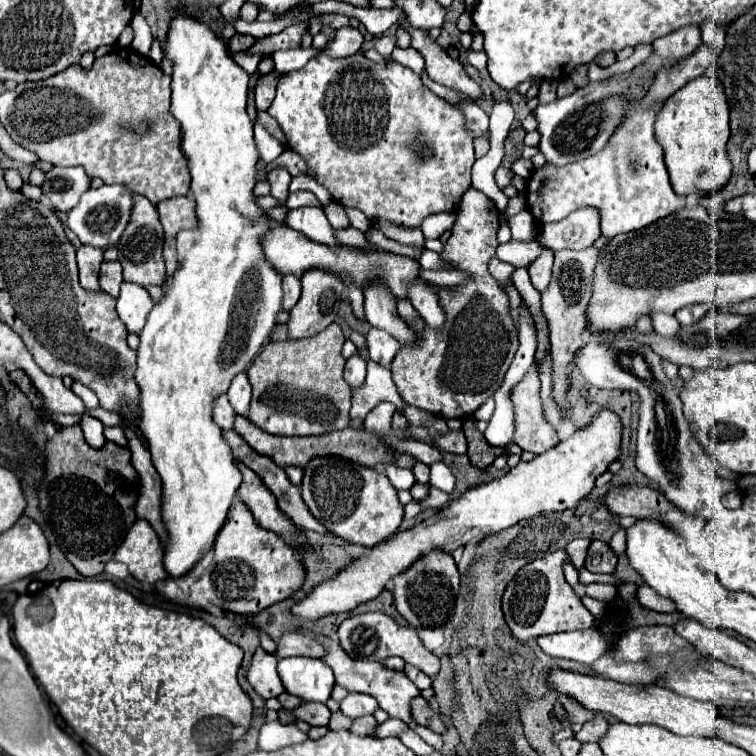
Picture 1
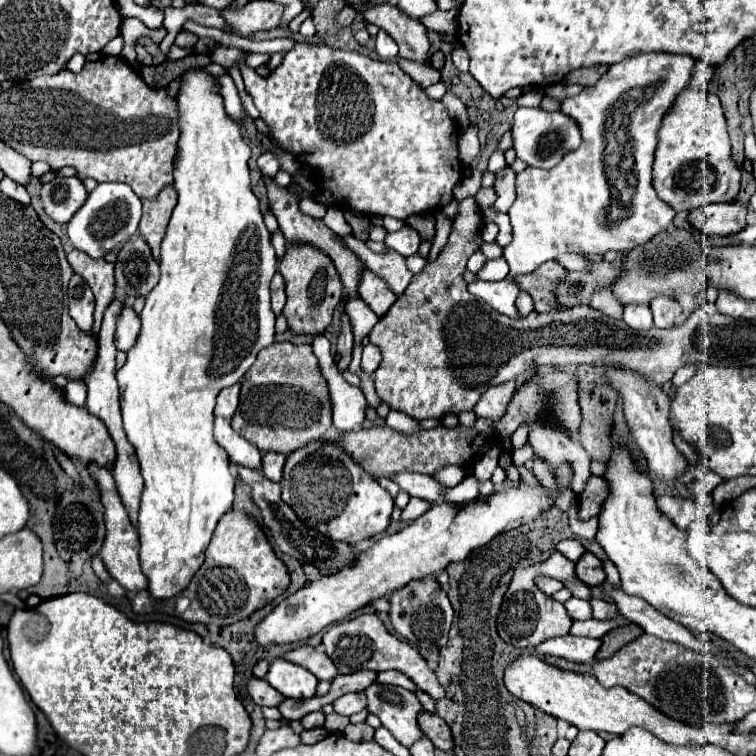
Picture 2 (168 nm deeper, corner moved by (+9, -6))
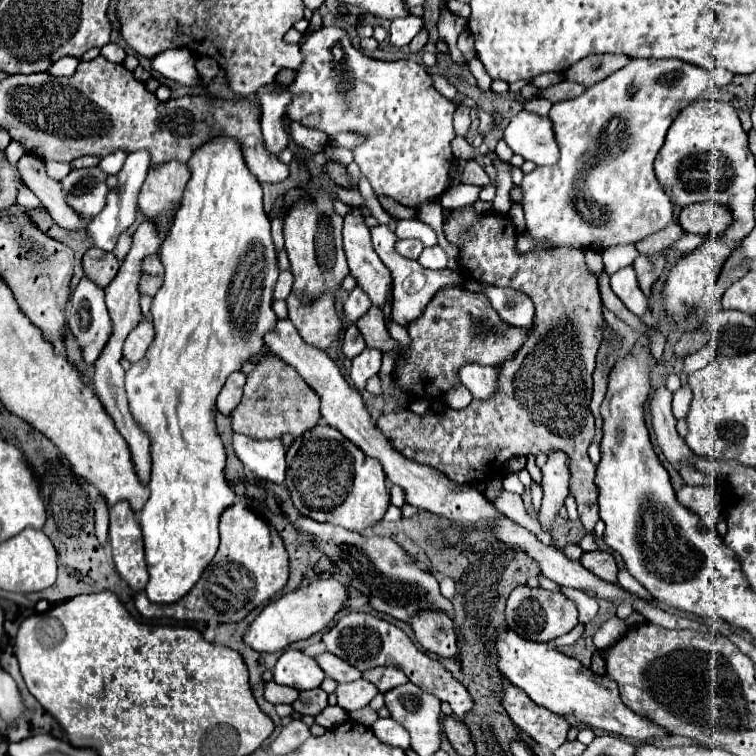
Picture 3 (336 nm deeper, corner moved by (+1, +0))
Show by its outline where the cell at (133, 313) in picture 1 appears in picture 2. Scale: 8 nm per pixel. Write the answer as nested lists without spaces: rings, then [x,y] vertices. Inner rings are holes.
[[[124,307],[116,329],[116,349],[130,351],[138,339],[138,333],[140,333],[140,317],[134,313],[132,307]]]

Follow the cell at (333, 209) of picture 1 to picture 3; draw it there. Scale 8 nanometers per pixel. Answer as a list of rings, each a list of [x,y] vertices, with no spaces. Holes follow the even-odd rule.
[[[406,239],[406,241],[396,241],[396,251],[406,257],[406,259],[418,259],[418,255],[422,253],[424,245],[420,241],[414,239]]]

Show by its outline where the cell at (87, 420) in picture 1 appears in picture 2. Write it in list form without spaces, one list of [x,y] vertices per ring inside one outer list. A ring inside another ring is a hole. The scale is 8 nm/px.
[[[90,467],[90,475],[98,479],[98,489],[100,489],[100,501],[104,505],[104,525],[106,525],[106,537],[104,537],[104,545],[100,549],[100,557],[108,569],[108,573],[130,593],[138,593],[142,589],[146,589],[148,579],[144,577],[144,573],[140,571],[140,561],[138,561],[138,551],[140,551],[140,541],[136,535],[136,529],[132,527],[128,513],[122,505],[122,499],[116,491],[112,473],[104,467]]]

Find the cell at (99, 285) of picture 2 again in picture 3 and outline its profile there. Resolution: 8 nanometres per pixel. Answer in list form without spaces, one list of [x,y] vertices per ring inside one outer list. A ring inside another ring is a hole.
[[[90,247],[84,253],[82,267],[84,267],[84,273],[88,279],[92,279],[96,285],[104,287],[104,285],[108,285],[108,281],[112,281],[112,277],[116,277],[120,261],[112,253]]]

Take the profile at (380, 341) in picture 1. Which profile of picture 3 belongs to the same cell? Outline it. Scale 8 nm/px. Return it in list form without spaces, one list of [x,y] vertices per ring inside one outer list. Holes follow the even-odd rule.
[[[364,349],[358,357],[354,357],[350,379],[354,381],[356,389],[364,389],[366,381],[380,371],[380,365],[382,365],[382,351],[378,349]]]

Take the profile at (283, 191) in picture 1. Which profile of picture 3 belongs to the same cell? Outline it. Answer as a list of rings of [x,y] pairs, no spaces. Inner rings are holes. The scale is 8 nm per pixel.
[[[268,87],[258,93],[262,105],[262,135],[266,149],[272,155],[280,155],[288,147],[288,129],[286,129],[286,107],[290,103],[290,93],[280,91],[272,93]]]

